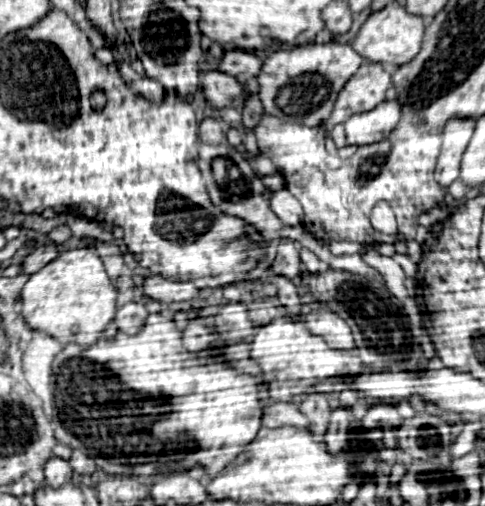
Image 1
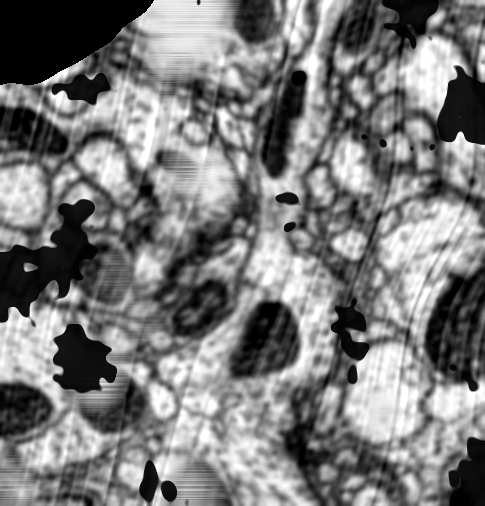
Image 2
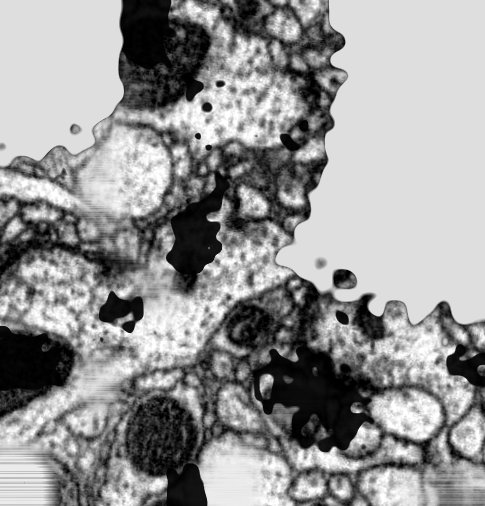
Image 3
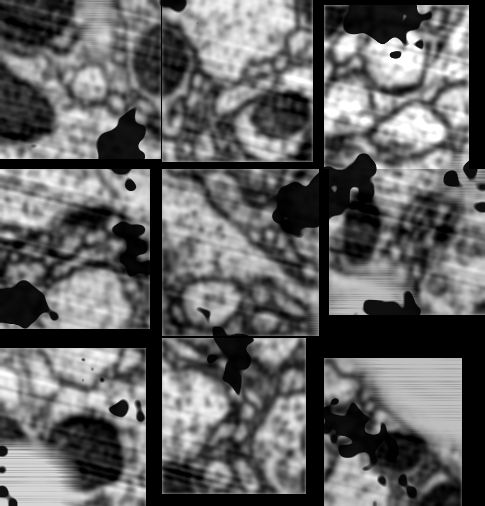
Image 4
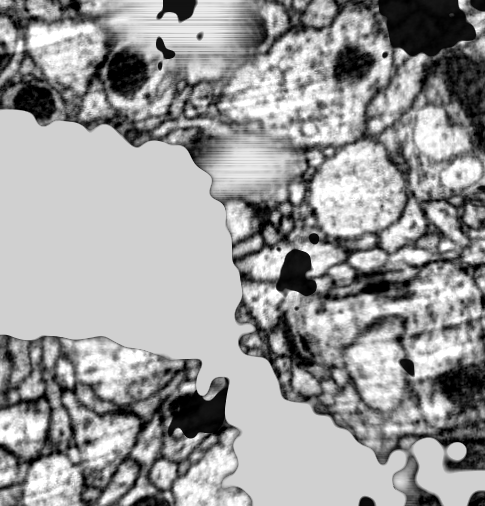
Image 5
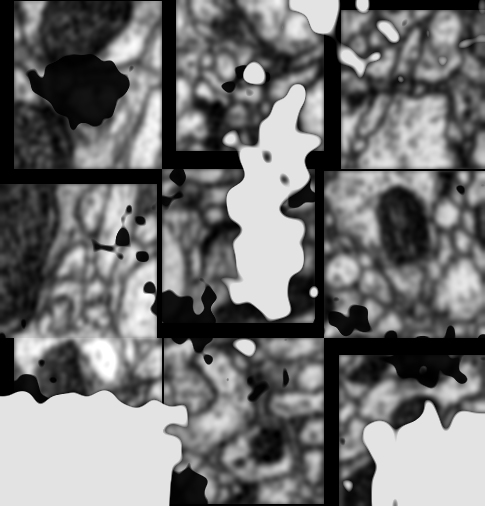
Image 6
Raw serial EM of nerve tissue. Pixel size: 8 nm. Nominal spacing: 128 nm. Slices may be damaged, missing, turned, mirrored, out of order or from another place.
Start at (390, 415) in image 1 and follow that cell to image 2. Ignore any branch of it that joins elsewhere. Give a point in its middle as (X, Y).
(358, 86)

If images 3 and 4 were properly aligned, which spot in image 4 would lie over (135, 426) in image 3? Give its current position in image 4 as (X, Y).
(139, 68)

